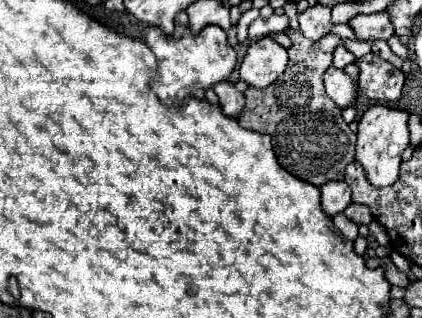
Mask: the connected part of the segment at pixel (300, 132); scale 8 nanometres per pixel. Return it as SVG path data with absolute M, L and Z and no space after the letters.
M287 30L295 44L289 48L289 64L269 88L245 90L245 108L237 122L243 128L269 134L279 164L293 176L323 186L329 180L343 180L345 168L355 160L355 134L341 116L341 108L329 100L323 88L323 72L333 64L333 50L341 38L325 36L317 42L305 38L301 30Z

